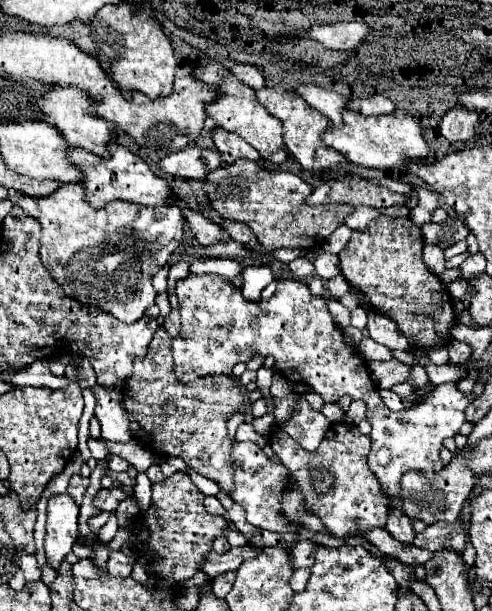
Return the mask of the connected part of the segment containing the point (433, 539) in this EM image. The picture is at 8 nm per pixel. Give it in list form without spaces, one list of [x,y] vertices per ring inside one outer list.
[[[435,522],[427,526],[423,532],[415,534],[413,544],[419,548],[427,548],[431,552],[439,552],[443,548],[463,552],[467,544],[467,530],[459,522],[455,522],[455,526],[445,526],[445,522]]]

